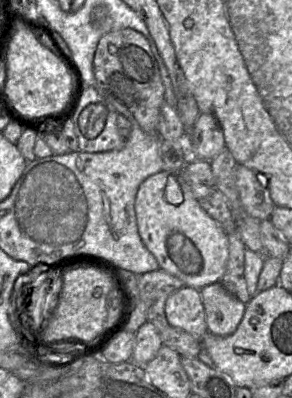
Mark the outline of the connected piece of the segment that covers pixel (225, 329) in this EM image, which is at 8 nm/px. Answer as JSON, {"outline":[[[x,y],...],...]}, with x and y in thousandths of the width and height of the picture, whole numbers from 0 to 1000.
{"outline":[[[753,709],[685,726],[712,834],[743,844],[798,839],[825,809],[842,764],[791,741]]]}

